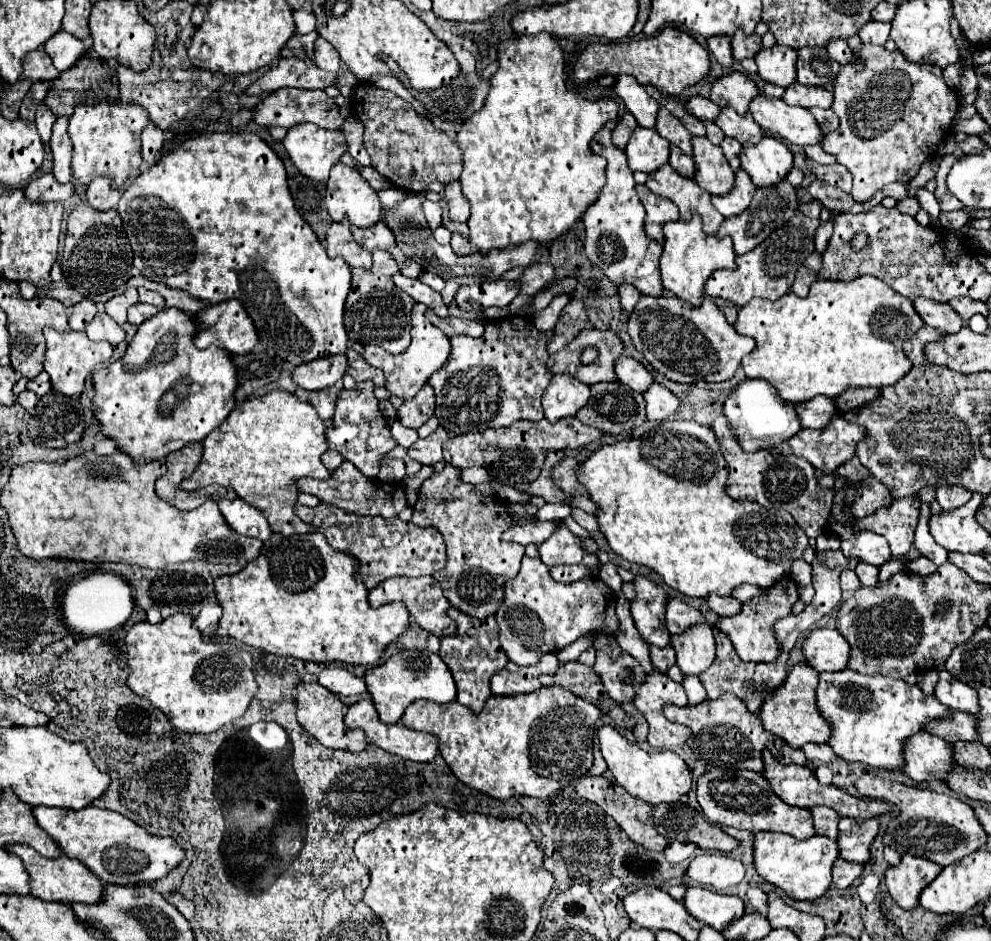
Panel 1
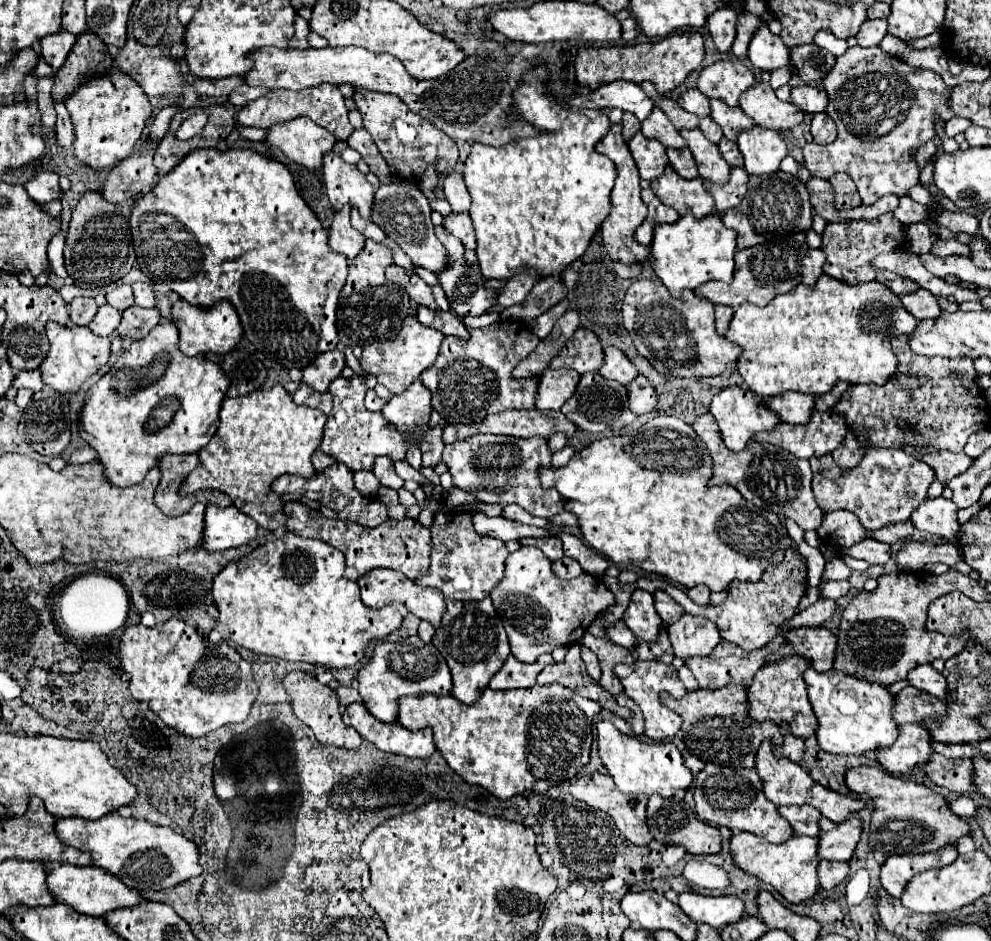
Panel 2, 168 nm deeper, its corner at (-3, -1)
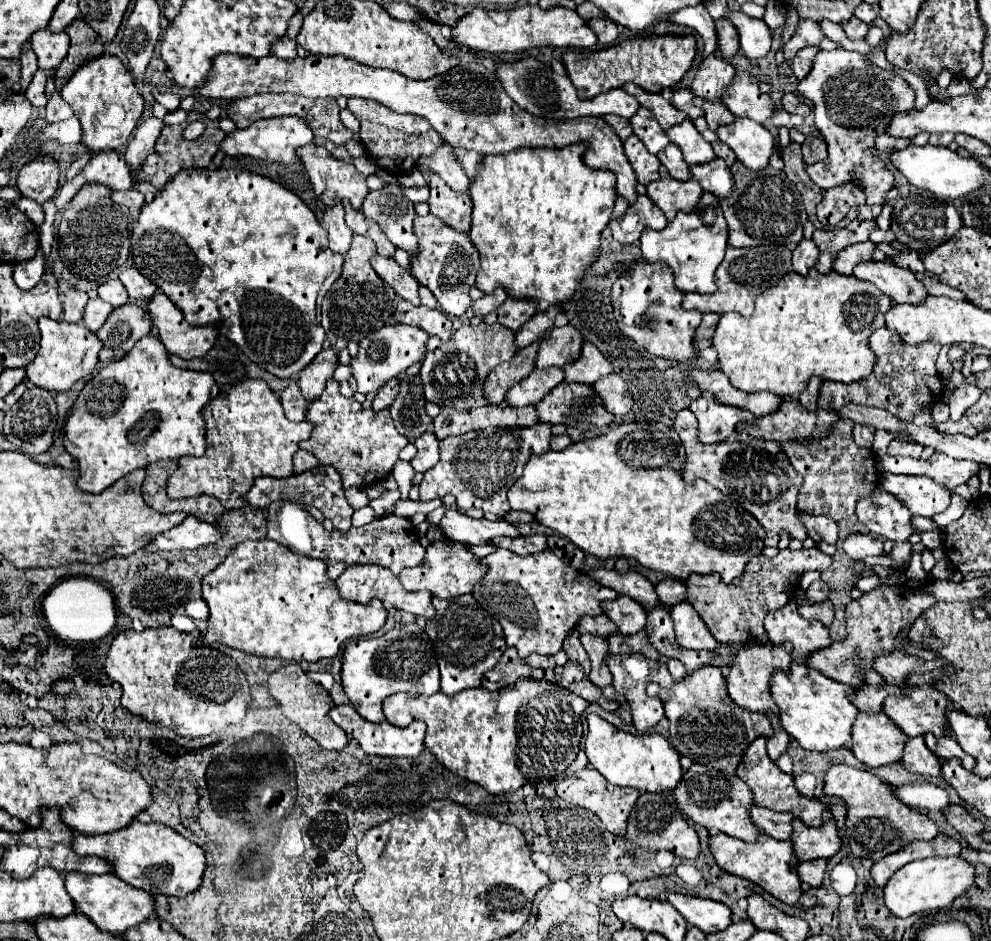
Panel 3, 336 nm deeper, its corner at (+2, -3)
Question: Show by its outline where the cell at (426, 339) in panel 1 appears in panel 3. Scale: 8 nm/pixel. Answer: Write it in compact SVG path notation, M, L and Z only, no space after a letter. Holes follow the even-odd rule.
M387 324L379 330L375 330L373 334L367 334L359 342L359 352L355 358L351 358L351 364L349 364L353 378L357 380L357 390L361 394L377 392L377 388L381 388L381 384L385 384L385 380L397 378L411 364L423 360L427 338L429 336L425 332L421 332L421 328L407 326L407 324Z

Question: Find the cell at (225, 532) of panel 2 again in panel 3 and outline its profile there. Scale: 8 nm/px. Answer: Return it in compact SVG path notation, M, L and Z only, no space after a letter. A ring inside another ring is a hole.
M187 516L171 530L153 536L149 540L149 546L155 550L193 550L205 544L213 544L217 542L217 538L221 538L221 532L215 524L205 524Z

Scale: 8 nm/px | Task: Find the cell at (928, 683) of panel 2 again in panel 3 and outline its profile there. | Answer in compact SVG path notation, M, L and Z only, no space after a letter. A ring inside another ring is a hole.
M895 650L895 652L881 652L873 658L873 670L877 674L883 676L885 682L889 684L903 684L907 674L913 672L913 668L925 664L923 660L915 658L915 656L909 656L901 650Z

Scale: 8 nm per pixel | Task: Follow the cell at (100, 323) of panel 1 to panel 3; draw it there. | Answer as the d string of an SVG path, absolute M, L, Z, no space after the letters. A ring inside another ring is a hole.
M93 298L87 302L85 306L85 314L83 314L83 324L91 330L97 332L97 328L101 328L101 324L107 320L109 312L113 310L111 304L105 304L101 298Z

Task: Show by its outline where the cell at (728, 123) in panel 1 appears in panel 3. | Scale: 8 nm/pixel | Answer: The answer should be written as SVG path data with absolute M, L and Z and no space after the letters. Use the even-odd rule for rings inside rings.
M693 98L693 104L705 110L705 120L709 124L709 128L715 132L721 124L731 124L735 120L735 116L721 104L721 102L711 102L705 98Z

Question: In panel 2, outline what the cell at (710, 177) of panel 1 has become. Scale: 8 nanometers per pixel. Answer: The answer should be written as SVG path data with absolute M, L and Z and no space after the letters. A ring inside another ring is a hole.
M682 130L682 138L686 140L686 146L692 150L694 160L698 164L700 178L724 186L730 180L730 166L722 158L716 144L712 144L702 130Z

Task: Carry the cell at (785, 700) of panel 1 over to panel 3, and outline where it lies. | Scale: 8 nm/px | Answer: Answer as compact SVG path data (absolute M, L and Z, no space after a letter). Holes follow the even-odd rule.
M749 636L749 640L745 644L741 644L735 654L733 654L733 662L727 666L725 670L725 682L727 682L727 692L731 696L731 700L741 706L747 708L751 712L777 712L777 704L771 698L769 692L769 680L771 674L781 668L789 668L791 664L791 648L785 644L763 644L759 640L755 640L753 636Z

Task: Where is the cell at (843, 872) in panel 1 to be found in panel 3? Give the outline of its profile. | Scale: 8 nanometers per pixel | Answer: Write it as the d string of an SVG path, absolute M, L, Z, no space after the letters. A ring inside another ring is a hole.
M823 858L807 860L807 862L799 862L799 864L797 864L797 876L799 876L801 882L805 882L807 886L817 888L817 886L823 882L825 866L827 866L827 862L825 862Z

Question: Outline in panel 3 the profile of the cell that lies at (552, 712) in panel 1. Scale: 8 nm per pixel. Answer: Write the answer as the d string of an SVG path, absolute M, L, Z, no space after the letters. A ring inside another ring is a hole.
M521 678L517 684L497 692L489 692L485 688L469 688L457 692L455 696L447 696L443 692L431 696L397 692L387 696L383 702L383 712L387 722L393 722L395 726L409 726L413 720L423 720L427 724L425 746L437 756L437 760L441 760L441 764L469 782L481 784L489 794L503 794L515 792L525 784L547 784L547 780L557 780L563 776L565 768L577 756L583 730L581 714L587 706L587 700L549 680Z

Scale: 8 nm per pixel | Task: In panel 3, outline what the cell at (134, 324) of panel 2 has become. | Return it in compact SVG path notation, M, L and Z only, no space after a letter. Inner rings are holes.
M123 304L109 314L105 324L97 330L97 338L113 352L129 352L135 342L149 332L149 314L137 304Z

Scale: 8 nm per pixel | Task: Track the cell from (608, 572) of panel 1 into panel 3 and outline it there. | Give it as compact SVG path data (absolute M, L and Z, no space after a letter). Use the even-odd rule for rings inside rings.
M447 510L439 528L449 540L463 544L487 544L495 536L519 536L517 528L505 520L473 520L459 510Z

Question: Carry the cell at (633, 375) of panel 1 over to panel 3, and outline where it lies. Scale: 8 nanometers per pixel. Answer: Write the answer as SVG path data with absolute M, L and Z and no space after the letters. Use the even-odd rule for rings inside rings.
M583 342L579 358L575 362L565 364L563 372L565 372L565 382L593 384L593 380L599 380L601 376L611 374L613 366L591 342Z

